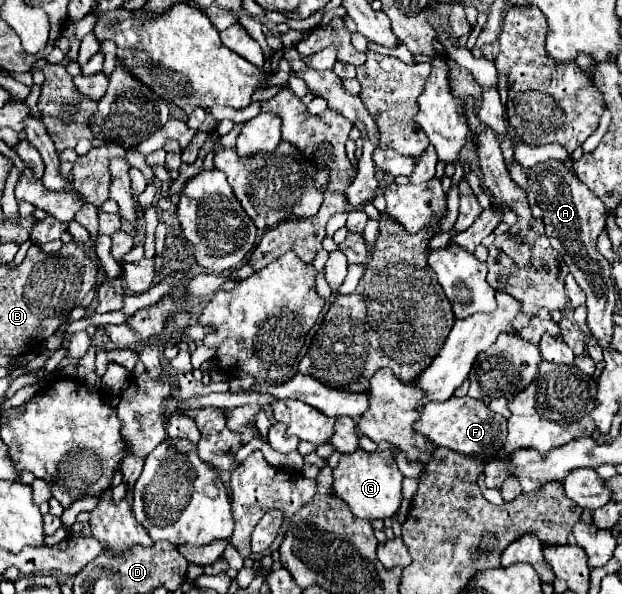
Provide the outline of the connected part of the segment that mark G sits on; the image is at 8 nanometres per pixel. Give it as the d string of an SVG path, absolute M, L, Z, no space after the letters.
M357 449L355 453L341 455L339 465L333 469L333 491L337 497L341 497L351 513L359 519L387 519L391 517L403 497L401 497L401 481L403 475L397 469L397 463L393 459L393 453L389 449L385 451L373 451L367 453L363 449Z

